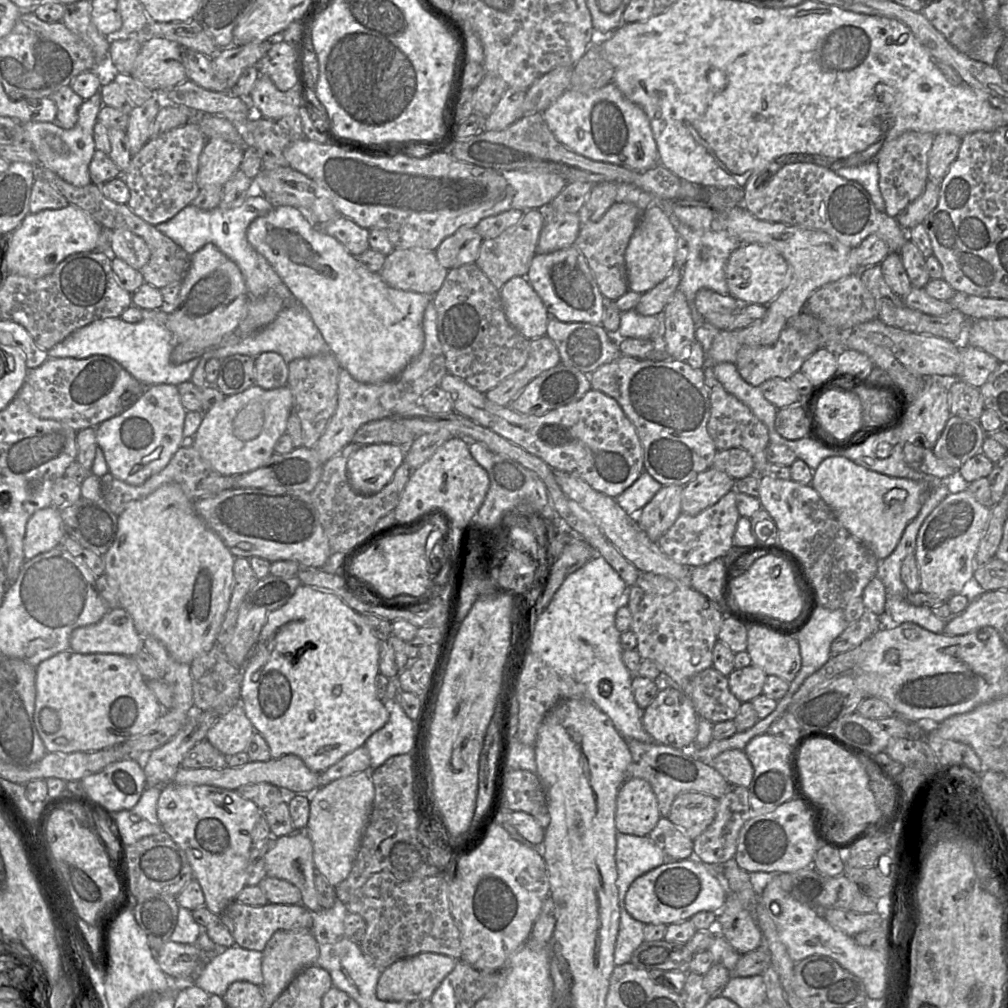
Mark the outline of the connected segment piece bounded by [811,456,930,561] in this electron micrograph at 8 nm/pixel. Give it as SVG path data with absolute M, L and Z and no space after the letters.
M843 456L824 459L813 472L811 486L833 511L839 523L882 561L896 548L906 526L918 515L930 487L925 482L890 477L868 470Z

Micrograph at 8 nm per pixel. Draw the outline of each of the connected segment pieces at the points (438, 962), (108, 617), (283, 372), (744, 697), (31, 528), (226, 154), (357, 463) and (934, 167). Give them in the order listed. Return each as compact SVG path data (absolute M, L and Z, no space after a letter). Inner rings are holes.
M422 952L412 957L402 958L382 970L376 985L376 995L382 1001L409 1003L430 999L443 979L454 969L457 960L443 954Z
M123 608L109 610L98 622L75 628L69 637L69 650L80 654L107 653L134 656L143 649L143 637L134 627L130 614Z
M264 352L255 358L256 385L271 390L287 385L288 363L276 352Z
M758 666L734 669L728 678L728 685L732 694L741 702L751 702L762 694L766 673Z
M51 505L37 510L26 524L24 557L26 560L62 544L66 531L59 508Z
M223 137L207 140L199 158L197 183L200 189L224 184L240 169L244 148Z
M395 444L361 446L347 462L350 485L361 495L378 493L405 461L405 454L405 448Z
M951 133L935 135L932 148L929 151L928 176L929 179L941 182L947 174L951 164L957 158L962 138Z

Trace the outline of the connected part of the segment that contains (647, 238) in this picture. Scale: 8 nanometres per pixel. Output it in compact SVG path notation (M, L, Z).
M658 204L648 207L634 230L625 252L628 289L641 295L662 282L675 268L678 233L667 213Z

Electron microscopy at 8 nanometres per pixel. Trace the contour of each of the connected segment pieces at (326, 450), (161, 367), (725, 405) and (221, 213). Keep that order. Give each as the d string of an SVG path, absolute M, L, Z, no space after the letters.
M430 302L424 311L423 332L424 345L422 351L406 365L397 377L391 380L378 384L364 384L353 379L347 370L342 368L340 369L338 377L338 403L336 411L316 445L311 448L314 450L318 460L323 465L339 453L345 446L352 442L355 433L360 427L369 422L389 418L402 411L412 409L415 405L421 403L422 397L428 391L439 386L442 378L448 374L448 372L446 368L445 356L438 338L437 311L433 302Z
M120 317L96 320L75 330L62 342L47 350L49 358L84 359L93 355L105 355L117 361L128 373L145 386L157 384L178 385L190 382L200 362L196 357L188 362L174 365L170 355L177 344L171 332L150 318L138 323L123 321Z
M705 366L703 371L704 384L710 400L710 417L707 431L717 451L742 448L751 455L755 473L758 475L764 474L768 466L766 447L770 443L767 427L753 414L748 406L724 389L716 379L712 366Z
M254 192L247 197L244 203L236 208L222 209L216 207L212 210L202 210L193 205L187 205L172 219L158 224L158 231L169 237L181 246L190 256L204 245L214 244L240 269L249 297L258 298L269 291L274 291L285 301L285 306L297 304L288 287L270 263L249 243L246 237L248 226L257 217L264 216L274 208L273 204L264 196Z

